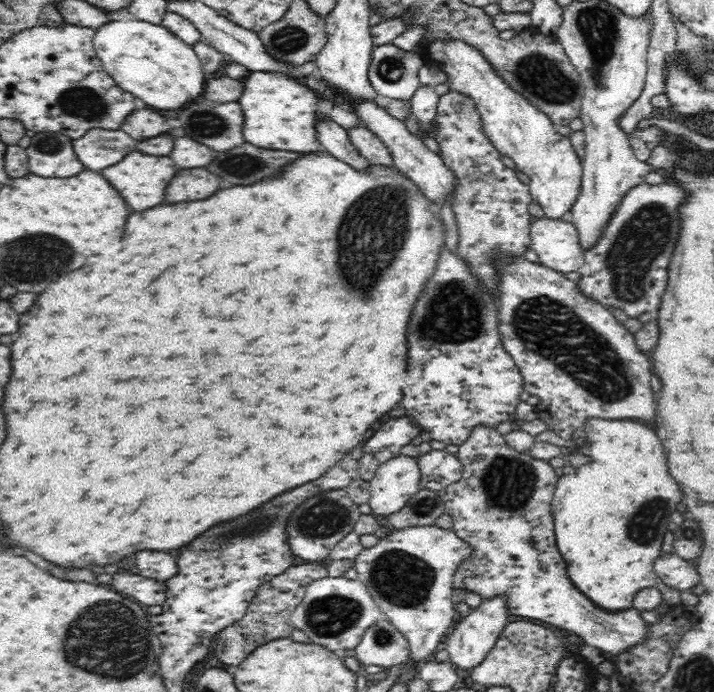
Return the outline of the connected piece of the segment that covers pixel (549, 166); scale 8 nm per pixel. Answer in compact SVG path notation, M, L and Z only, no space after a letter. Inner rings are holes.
M423 39L417 52L425 64L439 68L447 75L450 91L458 91L474 101L476 111L480 113L482 133L526 181L530 197L540 204L545 218L561 219L573 207L583 176L579 152L573 148L569 137L560 135L546 113L502 79L483 52L463 40Z

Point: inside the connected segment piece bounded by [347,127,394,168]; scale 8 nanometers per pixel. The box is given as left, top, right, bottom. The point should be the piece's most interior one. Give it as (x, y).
(370, 145)

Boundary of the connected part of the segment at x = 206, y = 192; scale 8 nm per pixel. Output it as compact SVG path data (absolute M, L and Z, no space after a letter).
M206 168L180 170L166 188L166 202L192 202L210 198L220 190L220 178Z

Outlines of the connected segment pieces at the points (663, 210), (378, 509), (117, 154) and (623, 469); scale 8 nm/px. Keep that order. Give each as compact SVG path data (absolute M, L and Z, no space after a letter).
M670 180L658 185L644 182L630 188L616 206L616 210L612 212L610 221L602 228L598 242L585 251L585 260L579 268L581 274L577 282L579 289L604 306L622 308L632 318L656 310L668 286L668 264L676 248L678 228L680 228L678 208L682 206L682 202L685 203L686 198L688 198L687 190Z
M396 456L382 463L376 471L376 476L370 480L371 492L369 506L374 516L389 517L406 506L411 496L421 490L421 474L416 457Z
M92 129L73 141L73 149L88 170L102 170L118 164L136 143L128 133L118 130Z
M592 418L588 429L592 430L592 432L598 432L598 436L604 440L606 458L604 458L604 462L596 462L596 460L592 460L592 462L589 461L578 469L573 468L569 464L564 466L564 475L560 476L560 480L558 480L550 504L556 545L558 551L562 554L564 563L566 563L566 573L568 573L570 581L574 583L574 587L582 592L582 594L586 594L588 599L590 599L594 605L600 607L600 609L604 609L608 612L622 612L623 610L634 607L634 597L640 590L655 586L658 579L653 569L655 558L660 557L660 552L662 552L662 540L664 540L664 534L668 532L668 518L670 518L670 514L676 510L676 504L682 500L682 492L680 492L680 486L676 484L676 480L670 476L670 472L668 472L668 468L666 468L666 456L664 456L664 452L662 452L662 442L660 442L660 438L654 434L654 430L651 430L651 428L640 422L633 422L633 420L602 420L600 418Z

